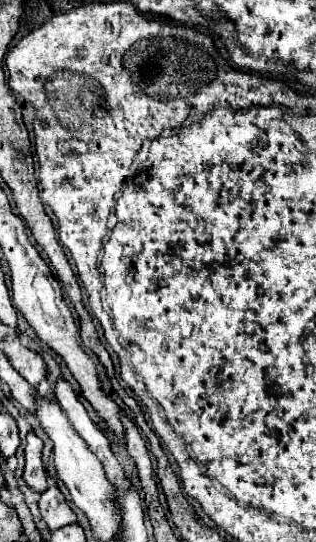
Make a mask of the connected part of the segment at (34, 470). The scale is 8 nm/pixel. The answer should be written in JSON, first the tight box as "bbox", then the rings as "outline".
{"bbox":[23,433,47,493],"outline":[[[29,433],[27,435],[27,443],[25,443],[25,471],[23,471],[23,481],[27,483],[29,489],[43,493],[47,491],[47,471],[43,469],[41,463],[41,449],[43,449],[43,441],[35,435]]]}

